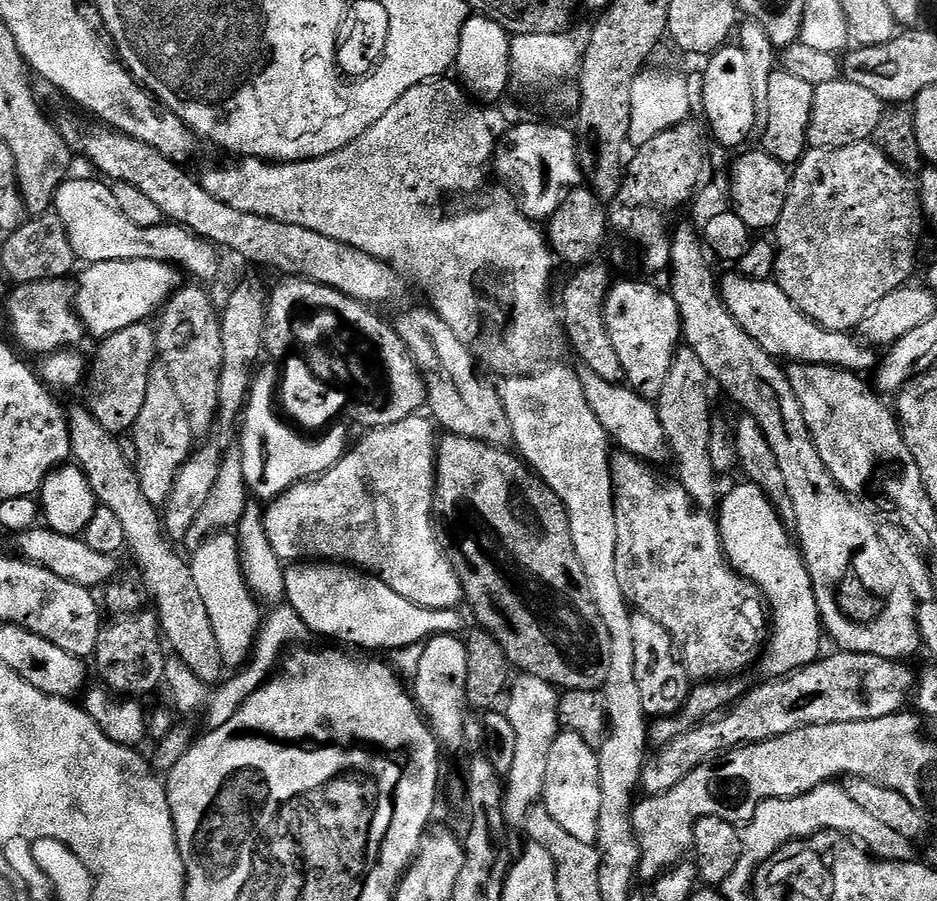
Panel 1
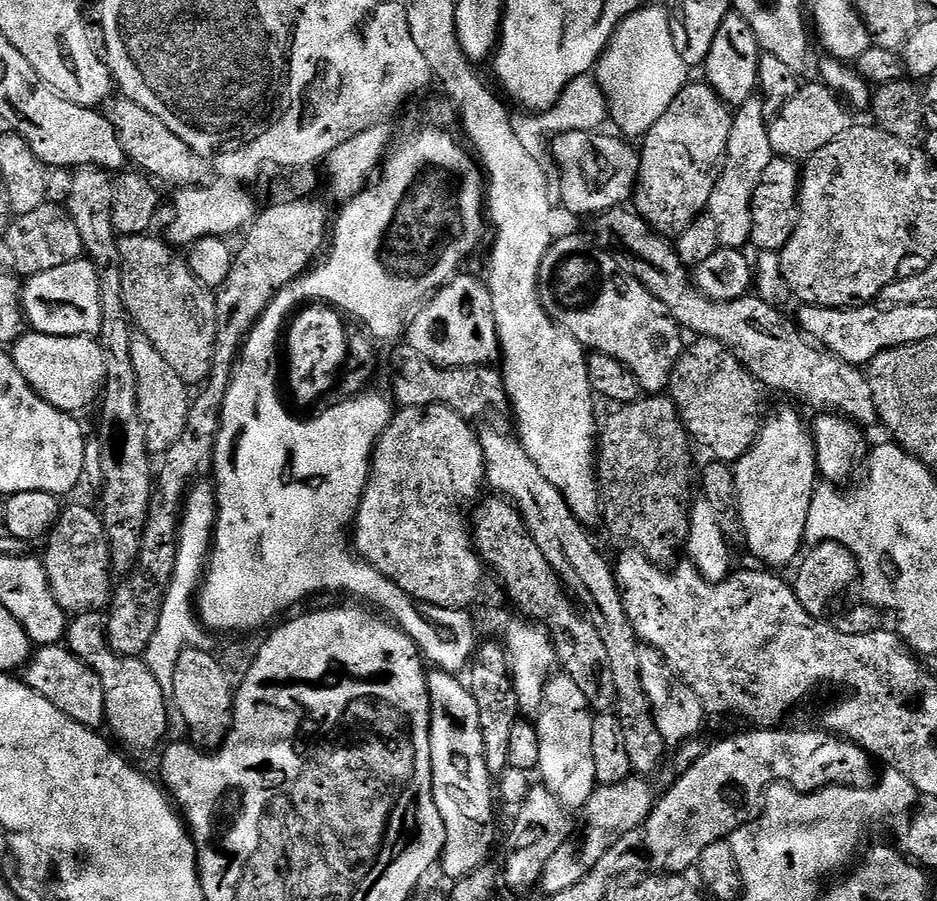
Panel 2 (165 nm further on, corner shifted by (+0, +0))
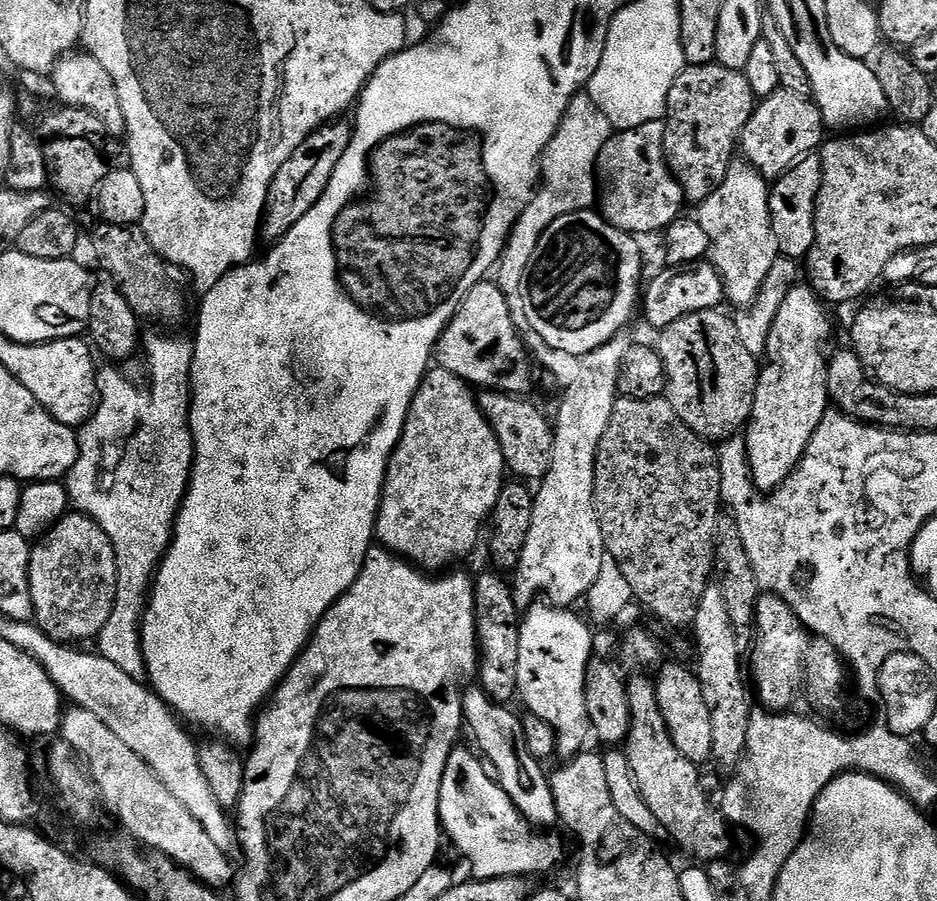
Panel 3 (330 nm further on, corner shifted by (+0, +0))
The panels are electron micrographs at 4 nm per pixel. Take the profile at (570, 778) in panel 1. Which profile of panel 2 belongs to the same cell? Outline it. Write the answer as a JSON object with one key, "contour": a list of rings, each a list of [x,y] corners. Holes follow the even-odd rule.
{"contour":[[[563,674],[553,675],[544,691],[544,705],[535,721],[540,743],[538,776],[550,794],[567,810],[579,810],[598,787],[594,774],[594,746],[590,746],[594,738],[593,715],[586,694],[578,690],[574,681]]]}

